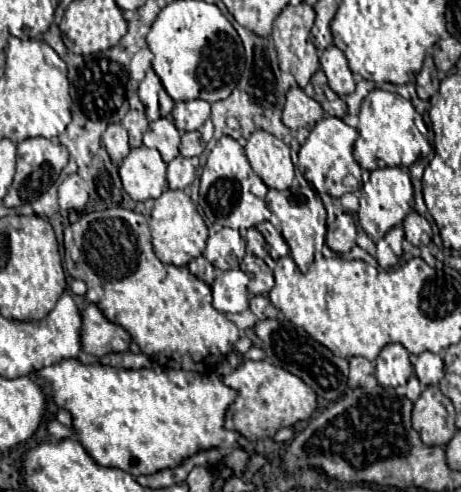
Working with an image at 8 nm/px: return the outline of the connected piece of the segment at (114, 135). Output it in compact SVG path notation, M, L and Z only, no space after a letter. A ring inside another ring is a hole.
M107 125L105 133L103 133L103 145L111 157L113 163L121 163L127 153L129 153L129 145L127 145L127 131L121 125Z

